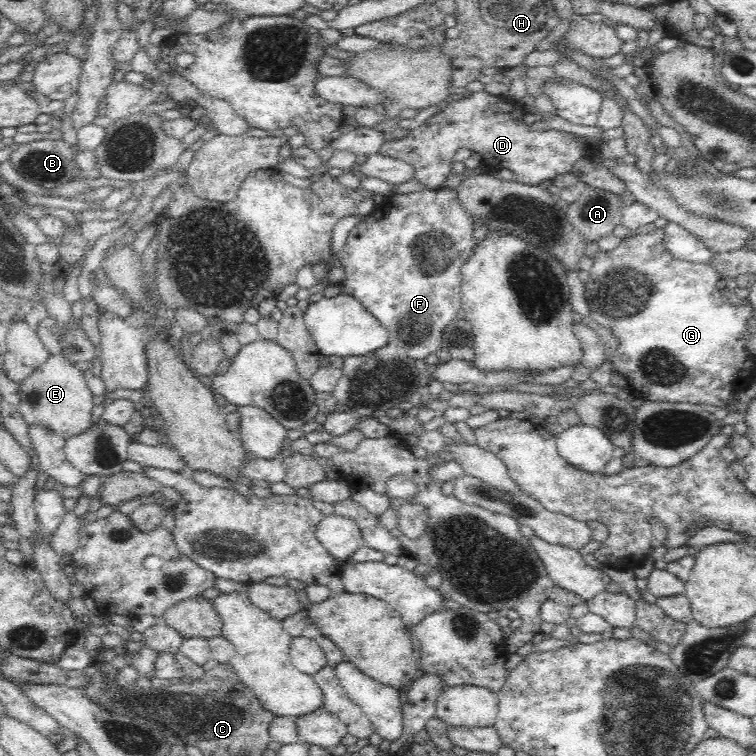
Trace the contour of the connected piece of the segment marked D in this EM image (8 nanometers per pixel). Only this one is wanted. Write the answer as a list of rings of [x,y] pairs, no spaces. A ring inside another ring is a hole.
[[[485,91],[467,94],[462,100],[448,104],[442,112],[429,118],[420,127],[411,130],[405,140],[390,142],[386,138],[379,153],[393,159],[398,159],[412,167],[412,179],[418,184],[424,186],[424,191],[439,191],[446,186],[446,179],[453,174],[452,165],[455,161],[455,154],[460,148],[468,148],[472,153],[478,153],[482,156],[486,164],[492,168],[508,168],[512,170],[514,179],[522,184],[538,185],[544,180],[556,180],[562,174],[572,172],[574,162],[580,158],[589,157],[587,153],[581,150],[581,147],[568,133],[557,130],[545,130],[544,132],[530,132],[524,125],[522,117],[527,111],[514,101],[508,100],[506,96],[492,96]]]

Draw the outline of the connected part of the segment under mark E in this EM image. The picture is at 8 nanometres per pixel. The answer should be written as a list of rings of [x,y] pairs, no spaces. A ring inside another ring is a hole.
[[[49,354],[44,365],[21,382],[20,414],[28,424],[45,424],[50,430],[69,437],[82,434],[94,423],[90,412],[97,403],[84,380],[84,373],[62,354]]]

